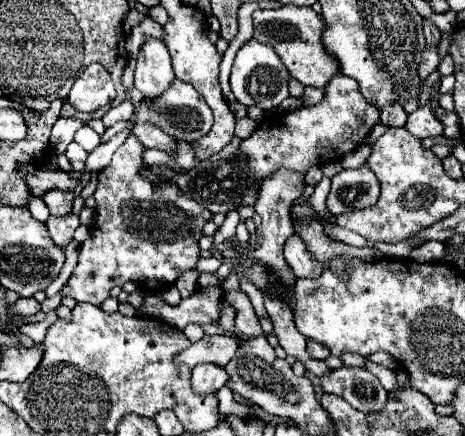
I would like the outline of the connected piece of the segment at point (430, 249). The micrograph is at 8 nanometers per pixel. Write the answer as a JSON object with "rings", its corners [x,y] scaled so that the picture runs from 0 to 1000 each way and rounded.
{"rings":[[[925,550],[910,562],[890,569],[882,583],[882,594],[892,601],[931,601],[951,594],[957,580],[955,557]]]}

